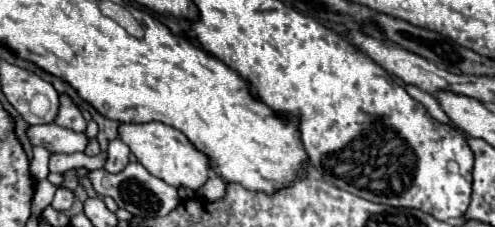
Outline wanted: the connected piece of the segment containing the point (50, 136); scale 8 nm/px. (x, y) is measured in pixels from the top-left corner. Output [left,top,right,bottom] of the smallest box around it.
[27,124,87,152]

